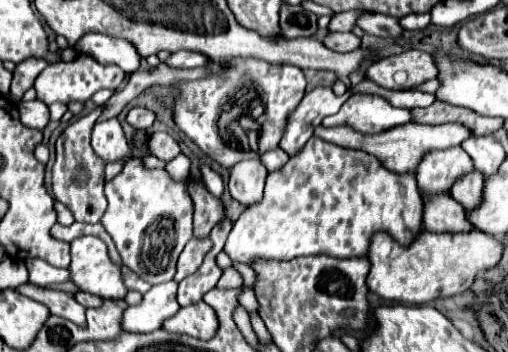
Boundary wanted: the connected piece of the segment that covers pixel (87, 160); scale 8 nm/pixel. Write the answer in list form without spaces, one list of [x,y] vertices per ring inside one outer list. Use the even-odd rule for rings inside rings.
[[[102,106],[94,112],[72,122],[56,140],[56,162],[52,166],[52,192],[58,202],[62,202],[74,214],[76,222],[96,224],[106,212],[104,196],[104,162],[92,152],[90,134],[96,118],[100,116]]]

